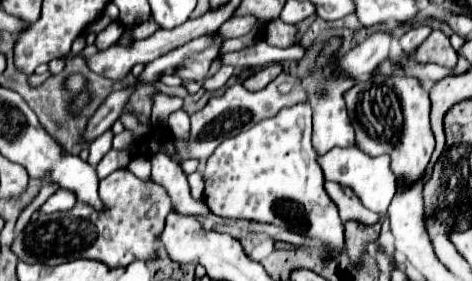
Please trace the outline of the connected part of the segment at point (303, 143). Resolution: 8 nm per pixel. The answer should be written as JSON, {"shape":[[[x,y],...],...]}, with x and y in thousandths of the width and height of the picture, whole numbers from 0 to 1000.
{"shape":[[[655,363],[595,391],[595,406],[561,420],[536,456],[468,505],[443,555],[430,633],[430,705],[456,769],[583,804],[595,804],[600,783],[612,811],[633,811],[650,854],[680,868],[684,932],[727,897],[727,797],[710,719],[689,690],[689,633],[659,512]]]}

